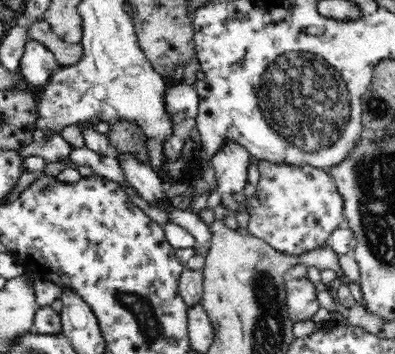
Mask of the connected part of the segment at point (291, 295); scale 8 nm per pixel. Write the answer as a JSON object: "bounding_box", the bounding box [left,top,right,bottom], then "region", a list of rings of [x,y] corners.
{"bounding_box":[285,277,319,323],"region":[[[288,277],[285,283],[285,292],[287,292],[287,297],[285,297],[287,312],[289,312],[293,323],[311,319],[317,313],[319,308],[317,291],[309,277],[303,280]]]}

